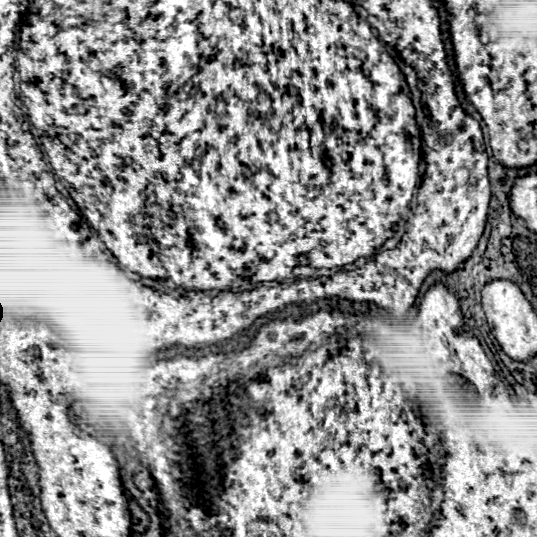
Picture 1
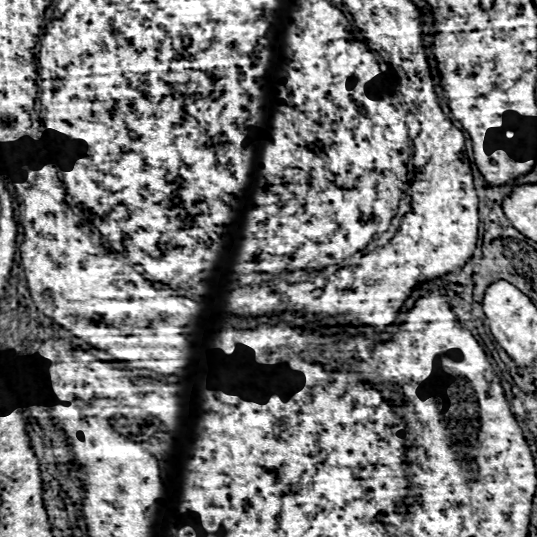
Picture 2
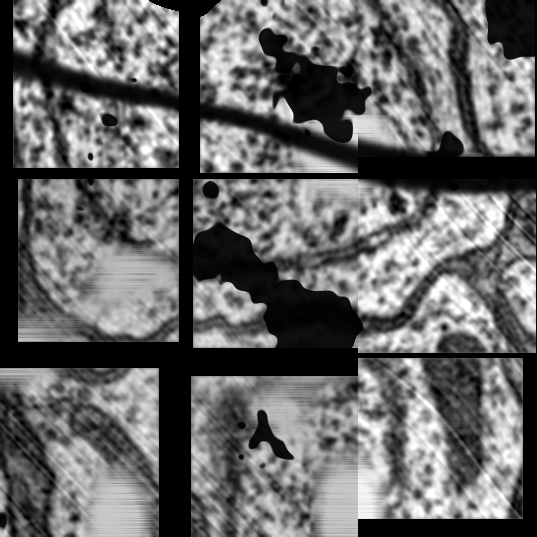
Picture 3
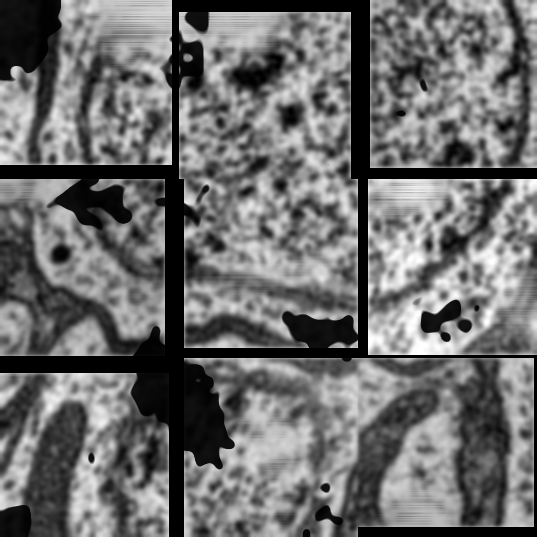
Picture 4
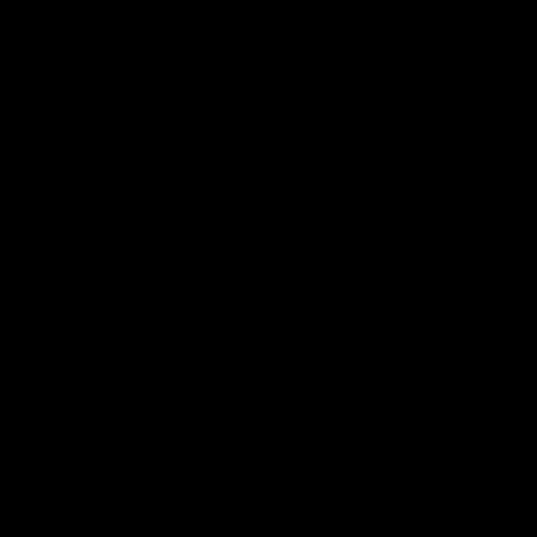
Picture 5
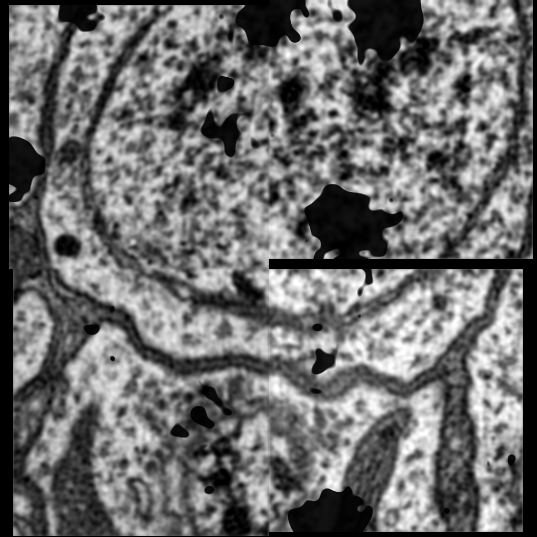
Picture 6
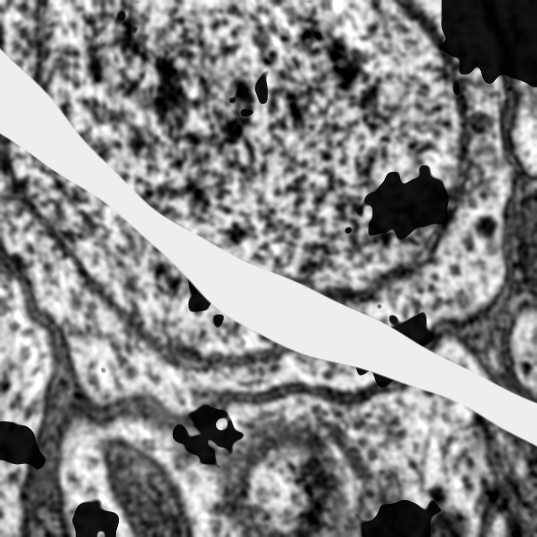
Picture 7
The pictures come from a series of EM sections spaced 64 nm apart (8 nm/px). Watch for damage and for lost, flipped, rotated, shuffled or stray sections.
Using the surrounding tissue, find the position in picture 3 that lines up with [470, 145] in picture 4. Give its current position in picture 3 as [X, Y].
[98, 130]

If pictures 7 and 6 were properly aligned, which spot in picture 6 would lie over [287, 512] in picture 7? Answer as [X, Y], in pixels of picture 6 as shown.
[261, 508]

